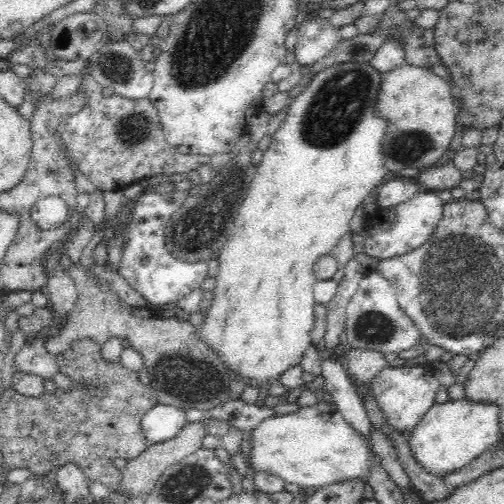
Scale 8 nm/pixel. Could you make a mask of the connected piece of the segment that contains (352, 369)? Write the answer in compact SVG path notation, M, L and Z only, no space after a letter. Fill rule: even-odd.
M350 349L346 352L346 361L348 361L348 375L358 388L364 386L365 390L378 372L390 366L385 360L385 354L376 350Z

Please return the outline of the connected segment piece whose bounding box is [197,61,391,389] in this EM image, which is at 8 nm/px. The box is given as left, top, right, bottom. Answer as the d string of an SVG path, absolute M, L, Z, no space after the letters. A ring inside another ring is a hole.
M341 62L320 70L310 79L308 86L291 100L284 122L272 136L268 148L263 152L262 159L250 168L248 192L241 202L238 216L234 218L234 228L232 228L228 240L224 242L224 246L219 251L219 257L215 261L219 267L216 276L214 276L216 282L212 291L212 303L203 315L204 325L197 330L199 338L215 350L215 354L222 360L225 367L233 373L234 379L241 377L246 386L251 382L256 382L255 385L260 389L262 384L269 384L270 386L272 383L280 382L280 376L284 372L300 364L305 350L311 346L310 334L317 303L313 297L313 286L317 281L313 266L320 256L330 253L332 248L338 244L340 238L350 231L350 220L352 220L355 212L360 212L364 198L378 184L382 184L387 177L391 176L384 166L384 159L382 159L382 142L388 131L388 121L374 113L380 82L382 82L382 73L369 62Z

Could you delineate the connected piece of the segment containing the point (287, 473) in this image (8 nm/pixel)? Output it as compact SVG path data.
M319 401L318 404L314 404L314 406L308 406L308 408L299 408L296 412L292 412L292 414L284 414L284 415L272 415L270 418L266 418L266 420L262 420L258 426L255 426L254 429L249 430L249 434L247 435L252 438L252 450L251 450L251 467L254 469L254 472L264 472L265 474L276 474L281 480L284 480L285 483L296 484L303 489L308 486L314 486L314 488L322 488L322 486L328 486L334 484L336 482L344 482L344 481L354 481L355 479L362 479L362 481L366 482L366 488L368 489L367 483L369 481L370 475L370 447L368 447L368 441L366 441L366 437L362 437L354 427L350 426L346 419L340 412L337 410L337 407L334 404L329 404L328 402Z

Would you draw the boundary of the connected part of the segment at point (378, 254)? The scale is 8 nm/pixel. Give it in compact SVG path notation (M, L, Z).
M420 189L406 202L390 208L376 208L373 213L363 215L365 225L361 235L364 237L364 253L372 258L386 260L414 250L430 238L442 218L444 205L437 192Z

